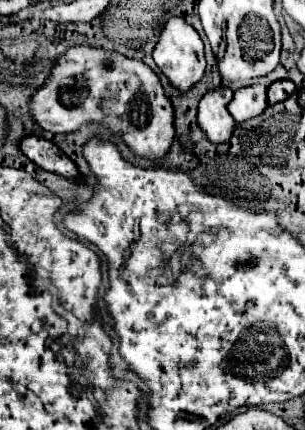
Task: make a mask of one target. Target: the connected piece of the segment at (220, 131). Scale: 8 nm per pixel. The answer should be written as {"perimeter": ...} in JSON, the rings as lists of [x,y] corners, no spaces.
{"perimeter":[[[221,85],[205,93],[199,101],[197,121],[213,143],[225,143],[231,139],[231,133],[235,127],[235,121],[227,111],[227,103],[231,101],[231,97],[233,97],[233,91]]]}

